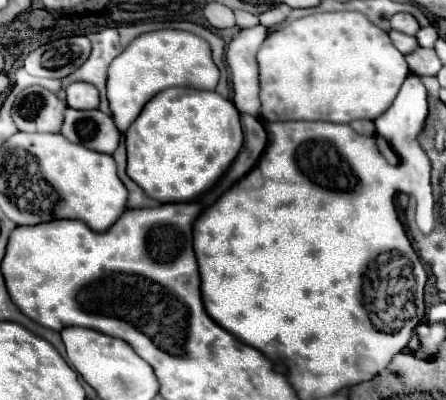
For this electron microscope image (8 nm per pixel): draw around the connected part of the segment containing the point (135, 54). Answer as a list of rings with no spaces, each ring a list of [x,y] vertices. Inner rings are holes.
[[[163,29],[143,33],[131,41],[131,45],[111,61],[107,79],[107,99],[121,133],[137,119],[143,105],[159,91],[169,87],[193,87],[199,89],[199,75],[203,75],[203,39],[187,31]]]

